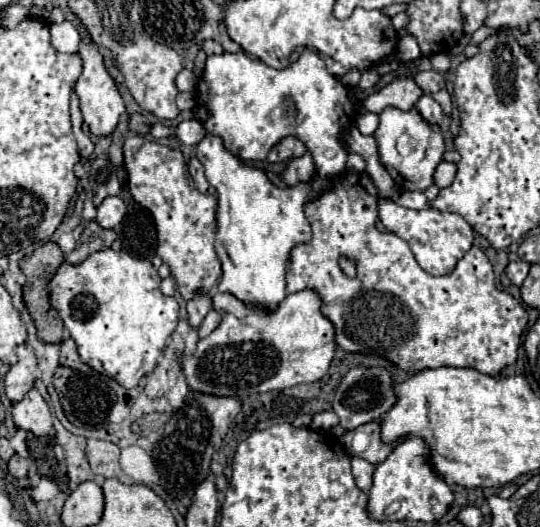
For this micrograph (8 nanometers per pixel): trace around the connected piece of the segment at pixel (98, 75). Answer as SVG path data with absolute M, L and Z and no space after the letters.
M80 43L80 57L84 61L84 69L82 69L82 75L78 77L76 81L76 95L80 99L80 111L82 111L82 119L84 123L90 127L90 133L96 135L96 137L104 137L104 135L110 135L118 121L120 121L120 115L124 113L124 101L112 81L112 77L108 75L106 67L104 67L104 61L102 61L102 55L88 43Z

